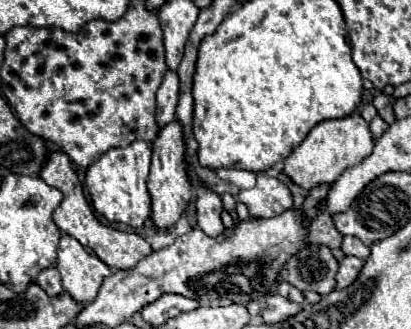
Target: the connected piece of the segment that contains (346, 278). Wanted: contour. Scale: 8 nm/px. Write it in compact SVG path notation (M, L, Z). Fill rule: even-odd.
M345 257L341 263L339 263L339 271L337 271L337 289L345 289L349 287L357 275L361 273L363 269L363 259L359 257Z

